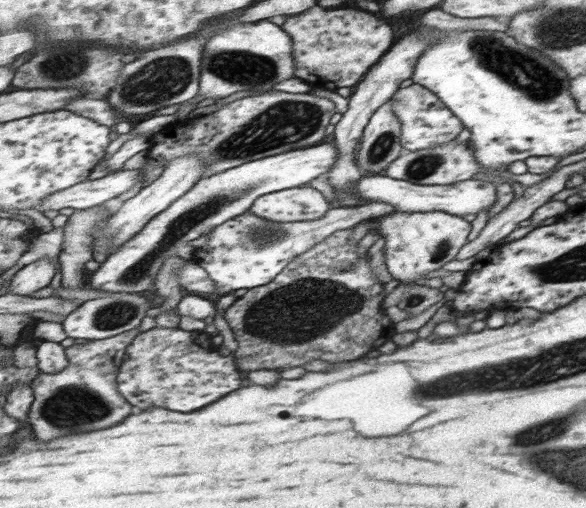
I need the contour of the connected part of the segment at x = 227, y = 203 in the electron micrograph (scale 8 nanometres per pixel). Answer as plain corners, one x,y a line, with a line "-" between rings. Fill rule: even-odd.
323,142
302,150
286,151
256,161
245,163
231,170
205,177
191,192
177,199
175,203
162,211
135,237
124,243
111,254
95,271
90,285
95,290
107,293
147,294
155,291
155,280
167,263
168,256
179,255
187,260
195,254
195,241
208,235
229,219
246,214
254,206
254,201
265,195
287,189
308,186
313,179
333,170
340,157
339,148
334,142

